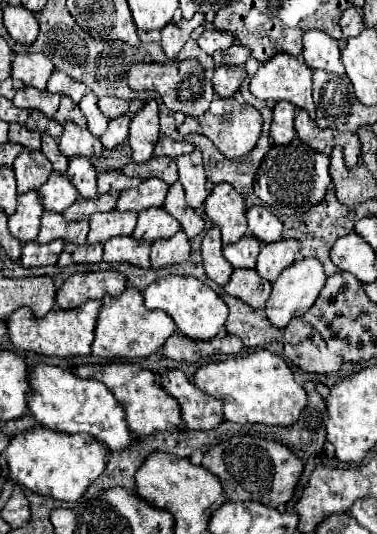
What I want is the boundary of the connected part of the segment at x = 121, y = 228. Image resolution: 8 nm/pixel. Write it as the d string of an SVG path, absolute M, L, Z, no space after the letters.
M112 209L108 213L92 213L90 215L90 233L88 243L104 243L114 235L132 235L136 227L138 213Z

